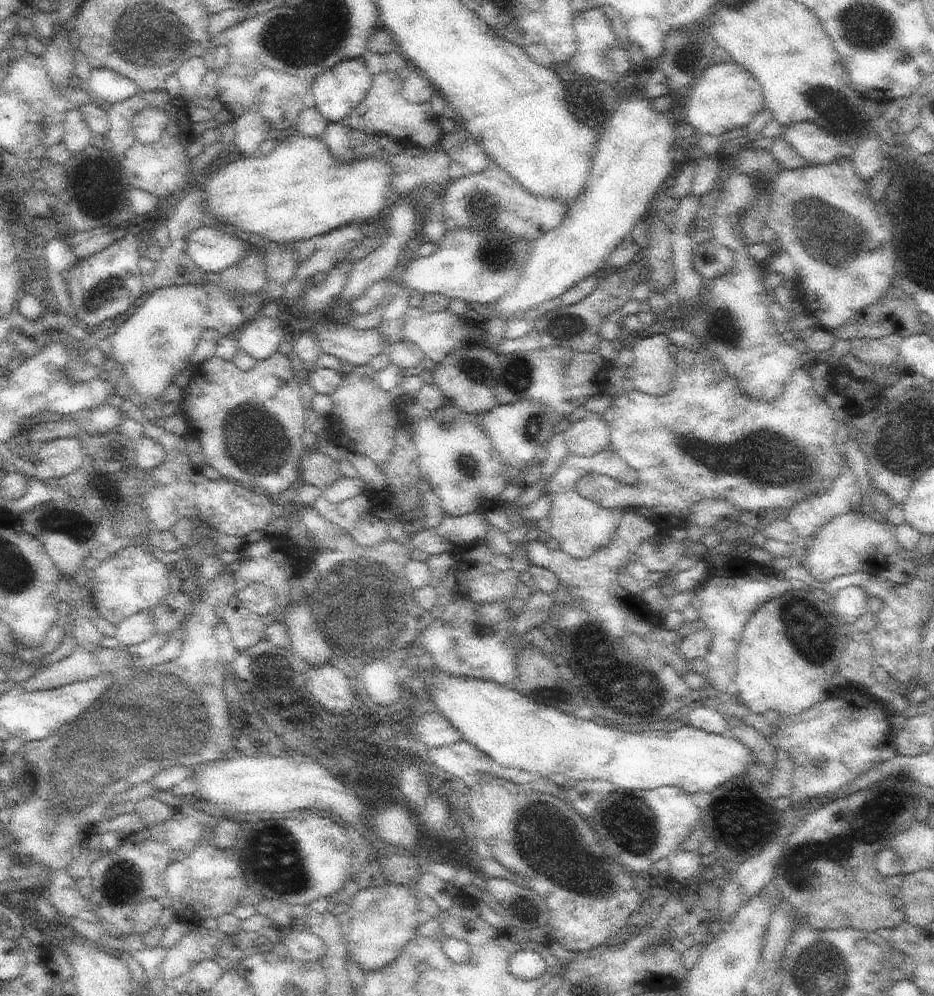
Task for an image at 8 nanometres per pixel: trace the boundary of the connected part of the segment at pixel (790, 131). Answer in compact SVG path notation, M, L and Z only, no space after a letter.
M800 121L784 129L784 140L810 165L827 165L841 156L841 142L814 121Z

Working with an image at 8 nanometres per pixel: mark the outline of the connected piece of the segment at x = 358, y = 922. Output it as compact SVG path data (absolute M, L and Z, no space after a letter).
M382 883L362 889L354 897L349 910L345 918L348 957L358 962L364 972L384 968L394 962L417 935L424 918L415 888L396 883Z

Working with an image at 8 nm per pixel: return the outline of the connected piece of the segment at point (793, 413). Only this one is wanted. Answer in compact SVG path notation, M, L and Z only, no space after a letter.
M682 347L675 354L675 359L678 364L676 380L674 381L674 388L667 395L654 396L636 390L622 391L617 386L613 403L603 414L611 436L610 449L619 454L631 467L635 468L638 474L638 482L634 486L624 486L624 484L612 480L612 477L592 473L590 476L582 477L578 481L577 489L582 496L607 509L617 508L632 511L641 514L648 520L654 520L658 526L670 526L672 528L672 526L687 526L692 507L699 500L705 498L725 500L740 513L743 511L757 513L758 511L766 511L768 509L774 509L775 511L788 510L789 512L796 504L804 502L808 496L825 493L833 485L835 478L846 466L842 454L838 454L839 451L836 445L843 428L834 418L834 413L826 401L824 401L824 398L818 396L818 393L815 391L808 366L805 366L805 368L801 366L794 371L788 384L785 386L784 392L777 399L765 401L756 400L747 395L738 382L736 382L736 379L732 379L725 372L723 362L712 354L702 355L699 352Z

